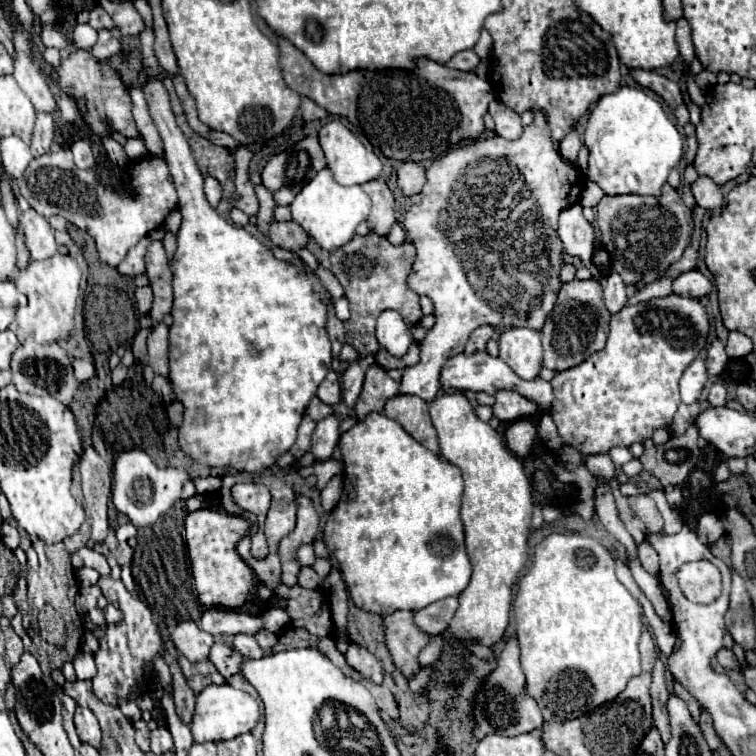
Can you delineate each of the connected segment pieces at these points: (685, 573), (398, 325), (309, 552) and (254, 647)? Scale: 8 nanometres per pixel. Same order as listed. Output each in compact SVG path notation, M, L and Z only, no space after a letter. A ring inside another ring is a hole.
M706 560L682 566L682 570L678 570L678 582L684 596L696 604L714 602L722 590L718 568Z
M384 310L376 324L376 338L382 348L392 356L404 356L412 342L410 328L404 324L402 316L394 310Z
M304 544L300 550L298 550L298 560L302 566L312 566L316 556L314 556L314 546L312 544Z
M236 634L234 636L234 650L240 652L244 658L262 658L264 656L256 638L248 636L248 634Z

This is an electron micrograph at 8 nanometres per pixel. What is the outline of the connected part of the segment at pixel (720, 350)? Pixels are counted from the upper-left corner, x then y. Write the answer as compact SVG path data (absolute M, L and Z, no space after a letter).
M714 340L708 348L708 356L706 356L706 368L708 368L708 374L710 376L720 376L724 366L728 362L728 356L726 356L726 350L722 346L720 340Z

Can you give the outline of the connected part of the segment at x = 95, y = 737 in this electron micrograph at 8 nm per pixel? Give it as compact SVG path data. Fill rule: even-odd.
M78 706L74 722L76 722L76 730L78 730L78 736L80 736L82 742L86 742L94 748L101 747L102 732L100 726L98 726L98 720L92 714L90 708Z

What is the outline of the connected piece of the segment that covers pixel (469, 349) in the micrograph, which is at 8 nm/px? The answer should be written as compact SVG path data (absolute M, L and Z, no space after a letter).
M480 326L478 330L474 330L470 334L470 340L466 344L466 354L474 354L474 352L486 352L486 342L492 338L494 328L492 326Z

